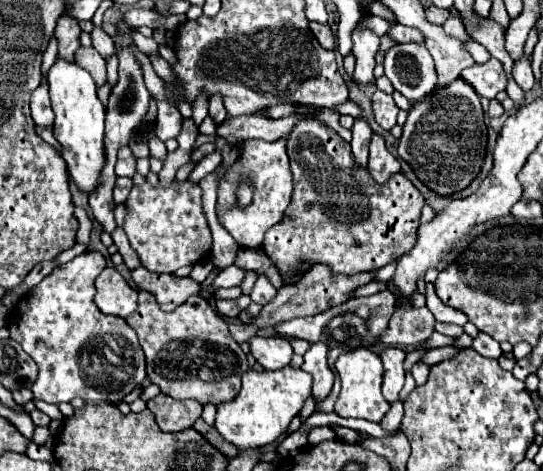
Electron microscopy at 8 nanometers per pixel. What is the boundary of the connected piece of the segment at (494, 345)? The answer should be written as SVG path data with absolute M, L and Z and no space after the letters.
M479 332L479 336L473 340L471 348L475 348L477 354L481 354L481 356L485 356L485 358L499 358L499 356L503 354L499 342L495 342L495 338L491 338L491 336L485 334L485 332Z

